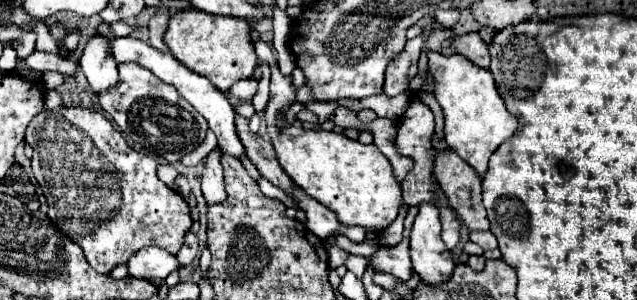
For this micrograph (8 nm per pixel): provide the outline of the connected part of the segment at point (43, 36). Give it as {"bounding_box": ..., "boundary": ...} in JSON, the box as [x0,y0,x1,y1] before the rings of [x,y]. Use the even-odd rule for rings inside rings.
{"bounding_box":[28,22,62,56],"boundary":[[[39,22],[36,25],[28,24],[28,26],[32,27],[37,34],[35,50],[45,51],[62,56],[58,50],[58,44],[56,44],[56,41],[52,38],[48,31],[48,27],[44,22]]]}

